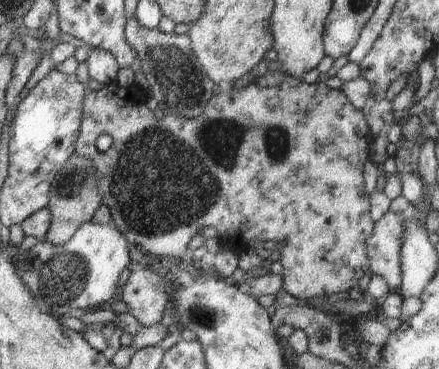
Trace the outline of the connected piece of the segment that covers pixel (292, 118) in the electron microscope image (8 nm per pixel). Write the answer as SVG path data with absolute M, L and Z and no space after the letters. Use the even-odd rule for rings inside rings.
M287 77L279 85L267 88L252 83L244 88L233 87L231 91L212 95L206 103L203 113L199 117L187 119L187 121L185 121L185 117L179 117L179 115L165 115L163 119L157 119L155 113L145 105L145 101L135 99L137 95L133 95L133 97L131 95L133 95L131 91L121 89L117 80L97 91L86 88L81 131L74 151L79 157L89 159L91 165L95 167L94 176L97 179L97 185L99 185L102 203L105 203L111 211L112 225L115 225L117 231L121 231L125 235L128 242L141 247L142 252L160 262L163 257L165 261L167 256L178 261L189 258L189 242L193 236L201 234L203 229L207 227L213 227L218 233L222 247L238 254L250 249L248 244L253 239L277 243L279 245L279 261L283 267L283 273L280 276L283 279L284 289L289 295L298 298L301 303L311 297L336 298L345 296L346 292L359 285L359 280L370 269L366 247L367 239L371 237L374 228L369 214L370 195L365 191L363 179L363 167L367 161L371 160L369 152L373 137L363 111L355 109L341 90L329 88L320 81L307 84L293 77ZM104 133L108 133L113 139L112 145L105 152L99 151L95 144L97 137Z

